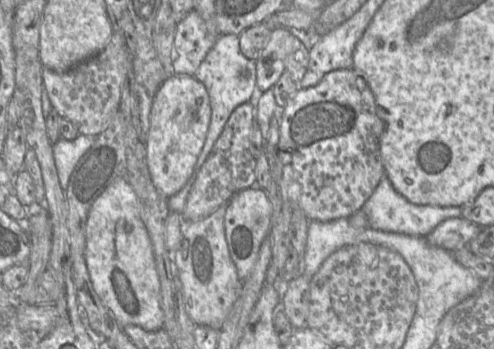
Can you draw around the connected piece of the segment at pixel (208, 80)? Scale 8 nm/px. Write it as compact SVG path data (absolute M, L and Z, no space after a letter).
M236 34L218 36L215 44L205 56L193 77L203 83L206 87L211 104L211 120L205 144L198 157L192 176L178 193L169 197L167 200L169 210L180 214L184 210L187 197L201 167L207 160L232 112L239 105L251 102L251 100L255 99L256 95L260 92L256 86L256 61L247 59L241 53L239 36Z

